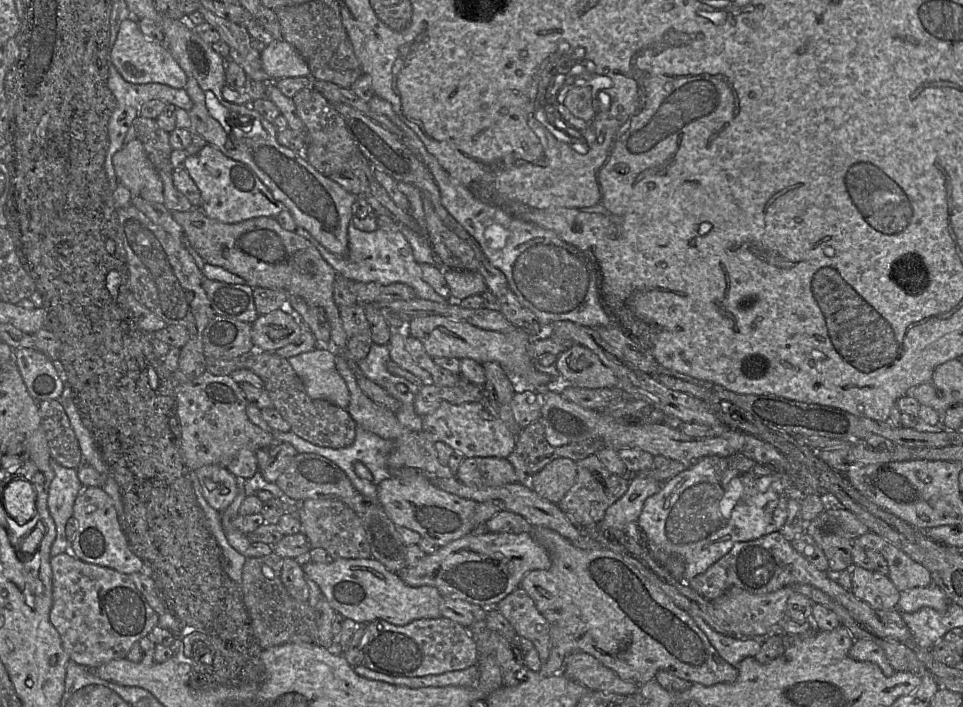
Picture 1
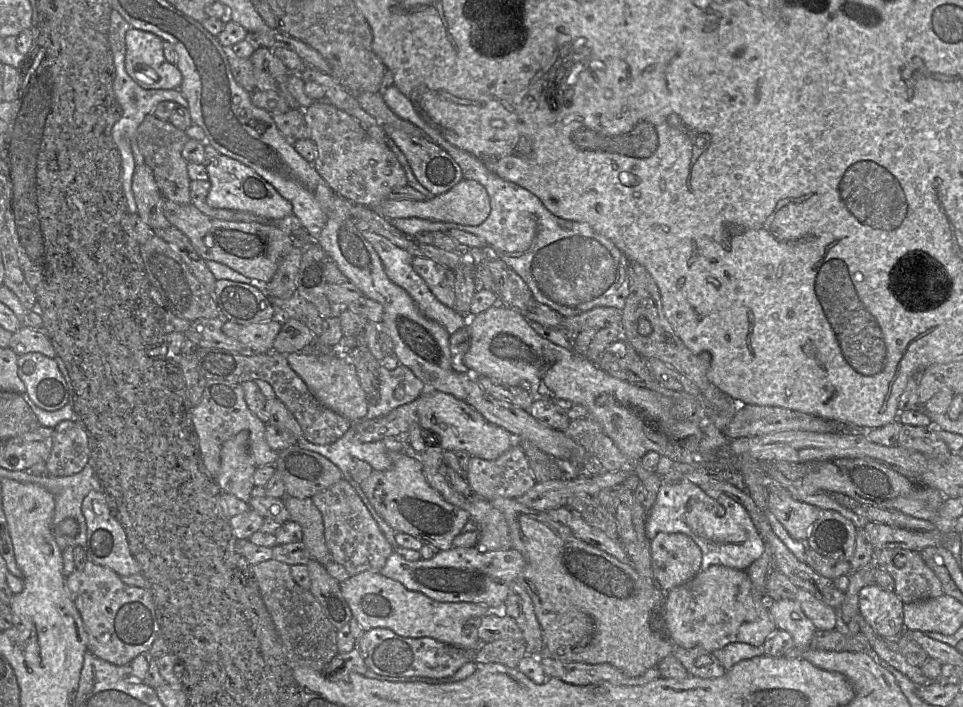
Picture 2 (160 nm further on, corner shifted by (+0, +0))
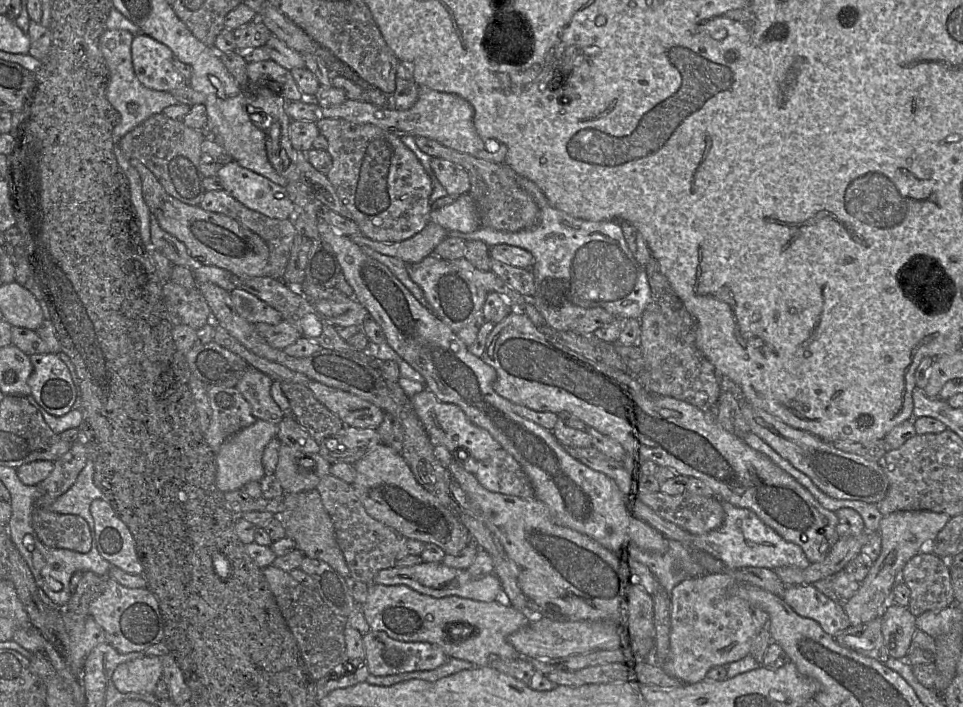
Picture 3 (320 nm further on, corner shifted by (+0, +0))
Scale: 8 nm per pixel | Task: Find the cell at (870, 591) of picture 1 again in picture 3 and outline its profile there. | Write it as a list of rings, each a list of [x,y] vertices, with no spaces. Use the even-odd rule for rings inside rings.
[[[889,602],[881,615],[881,631],[889,656],[905,660],[917,626],[907,607]]]

